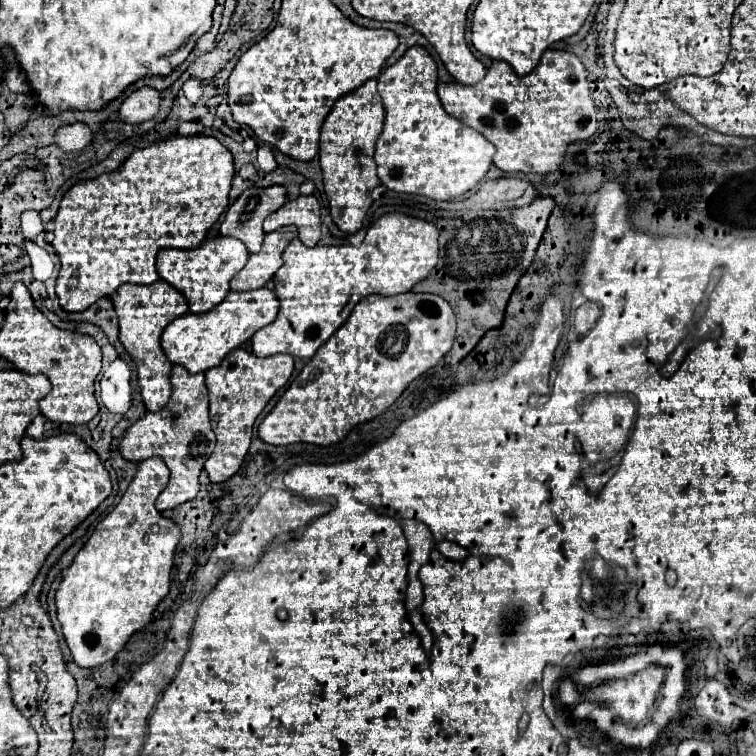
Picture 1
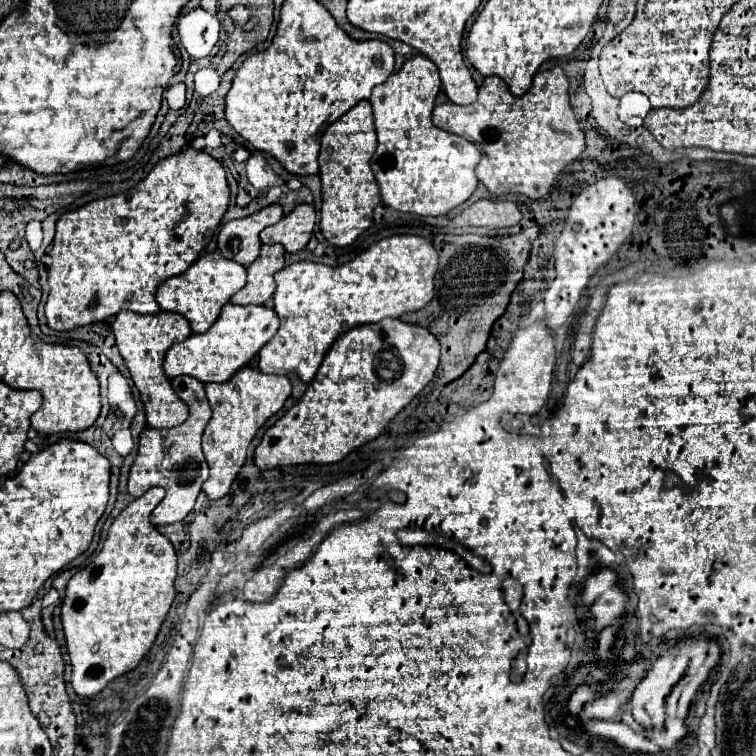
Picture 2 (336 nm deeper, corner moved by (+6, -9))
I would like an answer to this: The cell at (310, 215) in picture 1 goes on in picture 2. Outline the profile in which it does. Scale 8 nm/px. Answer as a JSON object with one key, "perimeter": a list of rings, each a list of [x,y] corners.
{"perimeter":[[[298,205],[292,213],[282,217],[278,223],[266,227],[260,233],[262,243],[280,243],[288,253],[296,253],[306,247],[312,237],[316,213],[312,205]]]}

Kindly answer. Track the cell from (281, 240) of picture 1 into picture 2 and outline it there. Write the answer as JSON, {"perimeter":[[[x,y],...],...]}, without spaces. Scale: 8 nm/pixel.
{"perimeter":[[[262,245],[258,259],[248,267],[248,281],[246,285],[232,295],[230,303],[234,305],[262,305],[266,299],[272,297],[276,283],[274,273],[284,267],[284,247],[274,245]]]}

